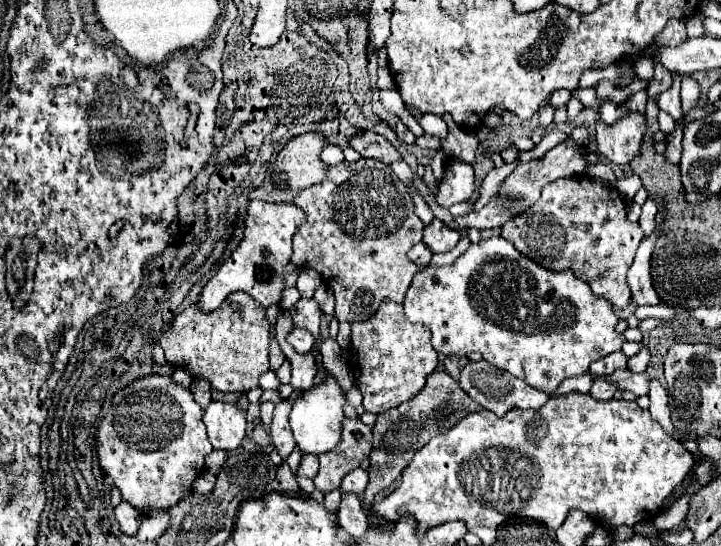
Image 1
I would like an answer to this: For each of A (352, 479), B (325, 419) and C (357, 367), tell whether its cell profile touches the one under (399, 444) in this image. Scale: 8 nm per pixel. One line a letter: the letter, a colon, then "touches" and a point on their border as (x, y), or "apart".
A: touches (367, 483)
B: apart
C: touches (412, 397)

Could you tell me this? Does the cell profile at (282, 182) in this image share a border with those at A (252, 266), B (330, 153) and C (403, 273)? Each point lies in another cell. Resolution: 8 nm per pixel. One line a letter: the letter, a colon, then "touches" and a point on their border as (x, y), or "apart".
A: touches (271, 202)
B: touches (321, 159)
C: touches (310, 185)

